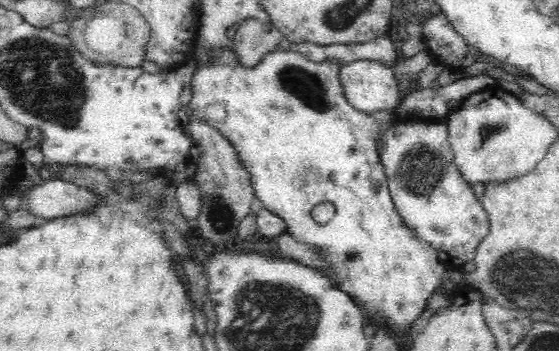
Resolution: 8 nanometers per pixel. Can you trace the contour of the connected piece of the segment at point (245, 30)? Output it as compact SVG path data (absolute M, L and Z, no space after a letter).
M246 18L233 40L233 51L242 66L256 66L266 52L286 52L293 43L270 22L264 24L255 18Z

